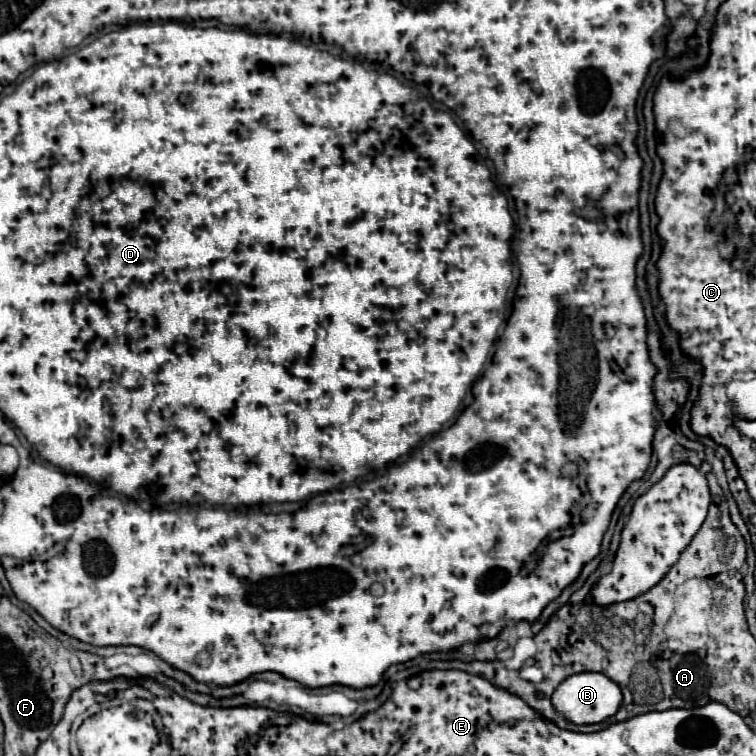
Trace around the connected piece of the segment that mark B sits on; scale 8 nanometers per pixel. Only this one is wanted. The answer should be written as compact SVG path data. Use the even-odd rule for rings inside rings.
M581 672L581 674L573 674L567 680L563 680L557 686L551 702L557 708L557 712L565 714L571 722L575 722L575 724L595 724L595 722L603 722L603 720L617 714L617 710L623 702L623 694L619 690L619 684L613 682L611 678L607 678L605 674L601 674L601 672Z

